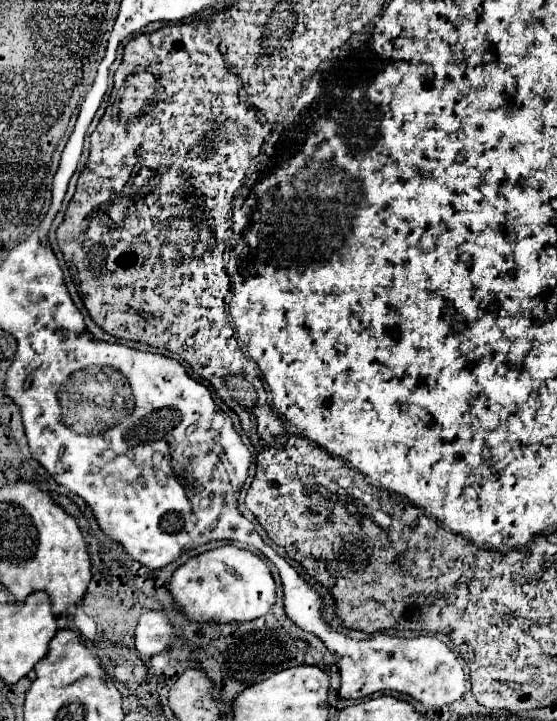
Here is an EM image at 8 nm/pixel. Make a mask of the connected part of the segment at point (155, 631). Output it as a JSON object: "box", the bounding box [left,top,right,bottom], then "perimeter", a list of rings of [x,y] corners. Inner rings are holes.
{"box":[135,612,175,658],"perimeter":[[[145,612],[135,630],[135,648],[139,654],[151,658],[159,652],[163,652],[167,646],[171,646],[171,640],[175,636],[175,628],[169,624],[167,614],[161,612]]]}

